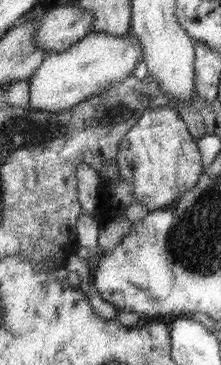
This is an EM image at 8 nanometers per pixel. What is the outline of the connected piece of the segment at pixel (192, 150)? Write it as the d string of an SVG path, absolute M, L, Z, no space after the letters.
M171 105L147 109L143 118L130 130L127 141L131 147L129 153L119 153L119 174L121 179L125 179L132 186L134 200L146 206L149 211L171 208L198 185L199 177L205 171L197 139L187 128L187 123L180 117L179 111Z

